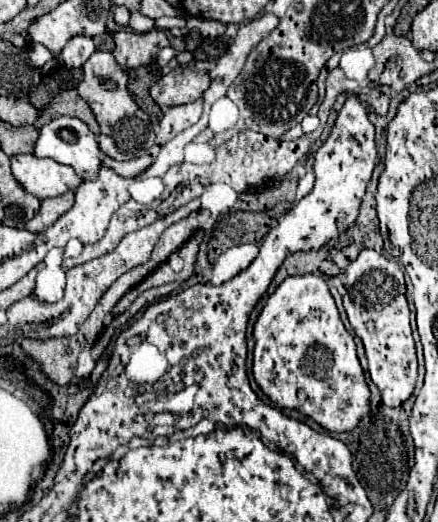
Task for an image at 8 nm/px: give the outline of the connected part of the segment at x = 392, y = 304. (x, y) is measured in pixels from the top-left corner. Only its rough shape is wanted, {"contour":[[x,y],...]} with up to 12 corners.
{"contour":[[365,248],[343,306],[383,404],[413,394],[403,272]]}

